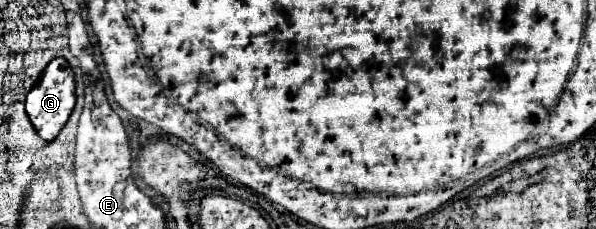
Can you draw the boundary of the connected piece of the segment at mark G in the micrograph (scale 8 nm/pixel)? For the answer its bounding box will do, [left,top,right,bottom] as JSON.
[25,67,75,141]

